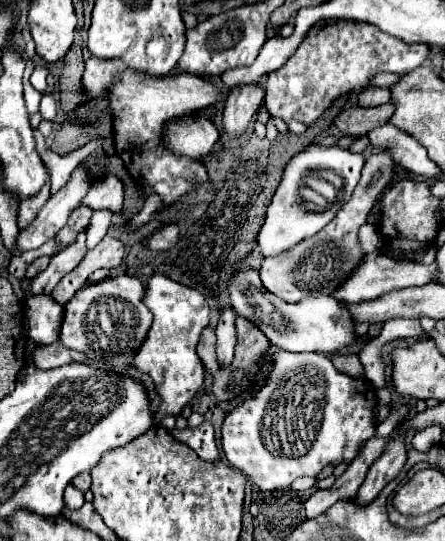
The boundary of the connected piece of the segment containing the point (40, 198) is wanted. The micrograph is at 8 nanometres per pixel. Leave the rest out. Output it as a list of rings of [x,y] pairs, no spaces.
[[[47,180],[47,184],[41,188],[41,192],[37,192],[29,200],[25,198],[21,202],[21,210],[19,210],[19,226],[21,228],[25,228],[37,216],[39,208],[49,200],[49,196],[51,196],[51,180]]]

